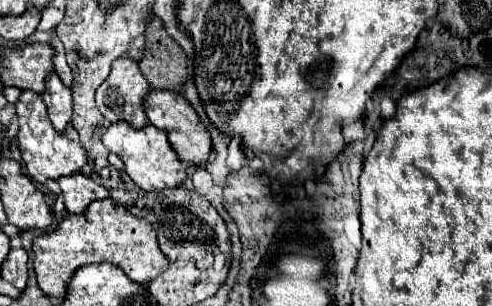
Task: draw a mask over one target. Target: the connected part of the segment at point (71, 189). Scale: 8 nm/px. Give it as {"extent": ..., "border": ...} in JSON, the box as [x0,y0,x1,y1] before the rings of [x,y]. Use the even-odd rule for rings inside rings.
{"extent":[58,173,110,213],"border":[[[74,173],[68,175],[66,179],[58,179],[58,185],[64,193],[64,205],[68,213],[82,213],[88,207],[88,203],[110,197],[106,187],[102,187],[90,177],[82,177],[82,173]]]}

